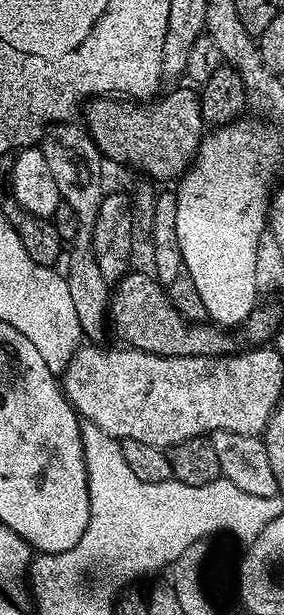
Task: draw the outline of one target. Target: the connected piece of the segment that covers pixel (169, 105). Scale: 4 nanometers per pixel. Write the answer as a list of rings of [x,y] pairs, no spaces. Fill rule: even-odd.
[[[194,88],[177,89],[163,96],[159,103],[154,101],[138,103],[119,97],[100,96],[92,98],[83,109],[83,120],[86,131],[95,141],[102,156],[106,160],[129,163],[133,167],[141,167],[155,179],[176,180],[185,173],[196,156],[197,146],[201,143],[205,128],[201,117],[201,105]]]

